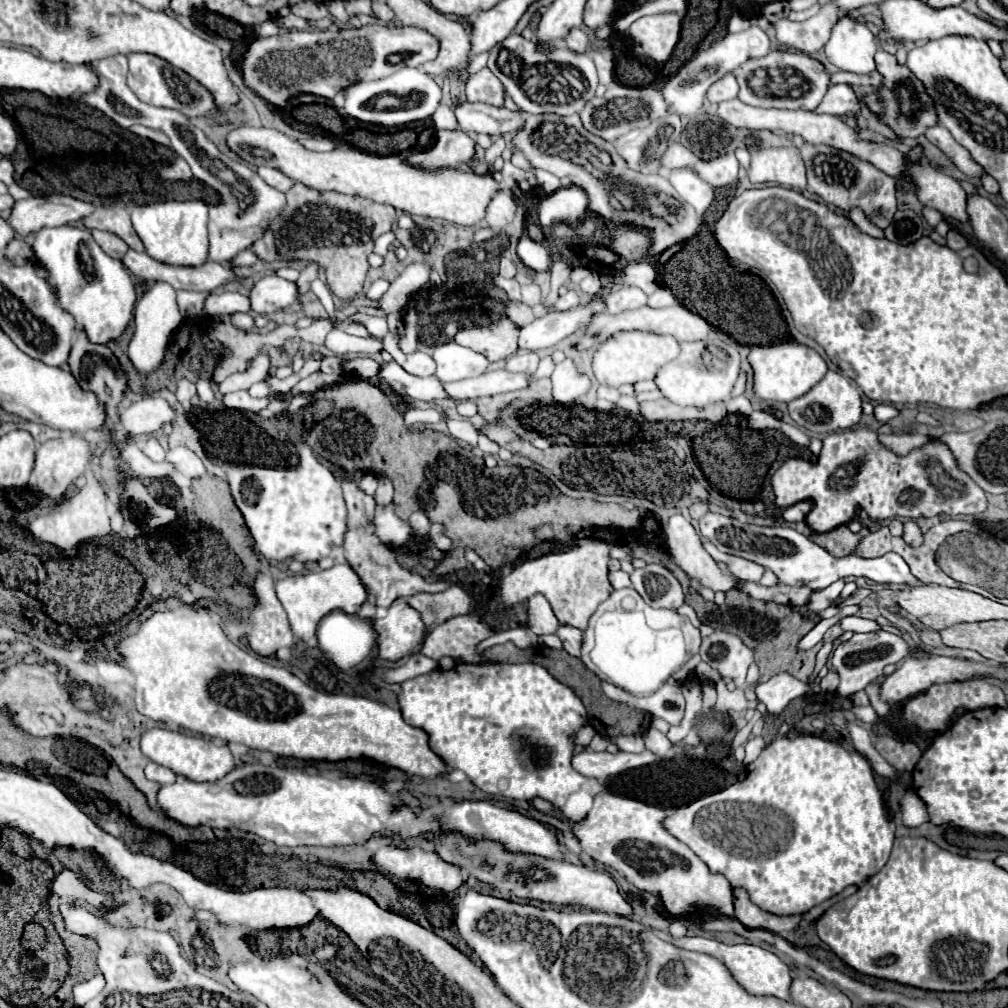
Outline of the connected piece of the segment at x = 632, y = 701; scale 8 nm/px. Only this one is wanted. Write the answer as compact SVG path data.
M600 681L600 685L602 685L604 695L610 697L612 701L630 705L632 709L648 713L652 717L660 717L660 719L668 721L670 725L680 725L680 721L684 717L686 701L684 701L684 695L682 695L680 687L676 687L676 685L664 683L664 687L660 687L658 691L654 691L652 695L646 695L646 697L628 695L628 691L624 691L616 685L604 683L604 681Z

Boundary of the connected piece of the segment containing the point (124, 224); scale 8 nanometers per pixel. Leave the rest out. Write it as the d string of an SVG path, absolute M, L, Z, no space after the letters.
M116 205L116 207L106 207L106 209L98 209L92 215L82 219L82 225L88 229L100 229L100 231L110 231L114 235L118 235L120 239L124 239L128 243L130 249L144 253L144 245L140 241L140 237L136 235L132 223L130 223L130 215L124 207Z

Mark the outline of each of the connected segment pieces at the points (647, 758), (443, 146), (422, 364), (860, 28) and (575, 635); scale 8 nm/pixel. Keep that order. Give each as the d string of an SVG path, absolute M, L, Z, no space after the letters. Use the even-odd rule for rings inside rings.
M582 751L578 755L574 755L572 759L572 767L582 773L584 777L592 777L592 779L598 779L598 781L606 781L608 777L614 777L622 771L628 771L628 769L636 769L636 767L644 767L644 765L654 765L658 759L652 751L642 751L638 755L634 753L624 753L624 751L618 751L618 753L608 753L608 751L602 751L602 753L596 753L596 751Z
M438 131L436 143L426 151L408 151L400 157L422 167L468 165L474 155L474 139L464 131Z
M388 347L388 351L392 353L394 361L398 365L402 365L408 373L418 375L418 377L430 377L436 373L436 363L428 353L422 351L414 351L414 353L402 353L398 347Z
M842 17L824 45L828 61L840 71L868 75L874 71L874 53L878 45L868 25Z
M560 625L558 633L556 633L562 643L564 643L564 651L572 657L580 657L580 643L582 643L582 631L578 631L576 627L564 627Z

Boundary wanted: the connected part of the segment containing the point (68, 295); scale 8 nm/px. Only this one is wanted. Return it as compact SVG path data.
M76 225L42 227L36 233L32 247L38 261L50 271L48 283L54 285L60 307L74 315L76 323L84 327L88 339L106 345L118 339L130 323L136 301L134 283L122 261L106 255L92 239L90 231Z

